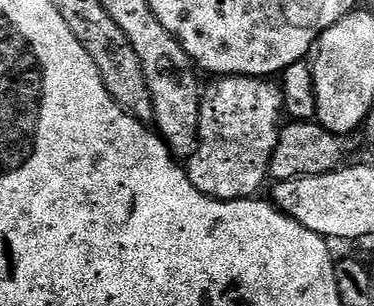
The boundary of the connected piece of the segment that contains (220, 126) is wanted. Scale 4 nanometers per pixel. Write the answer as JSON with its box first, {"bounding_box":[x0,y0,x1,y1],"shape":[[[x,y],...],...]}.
{"bounding_box":[187,76,285,200],"shape":[[[222,76],[212,81],[214,84],[208,85],[207,91],[204,93],[201,102],[201,113],[199,114],[199,146],[195,150],[195,154],[187,162],[187,171],[191,182],[203,194],[207,194],[216,200],[247,200],[258,195],[257,192],[265,184],[265,179],[268,181],[271,176],[271,165],[273,162],[273,155],[275,154],[275,146],[277,140],[281,137],[281,129],[283,127],[283,109],[285,103],[281,97],[280,87],[272,79],[258,78],[255,76]]]}

